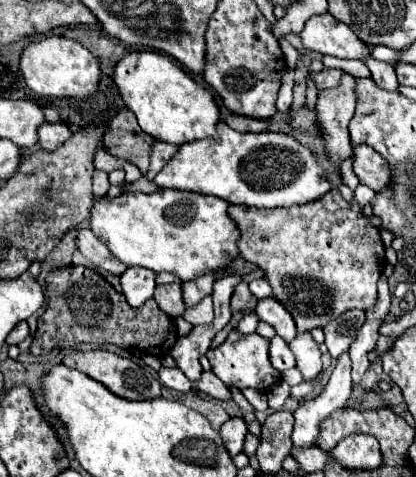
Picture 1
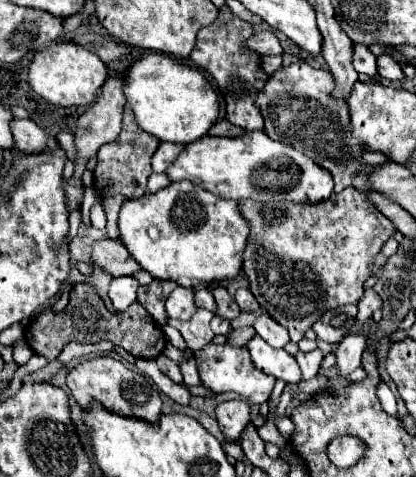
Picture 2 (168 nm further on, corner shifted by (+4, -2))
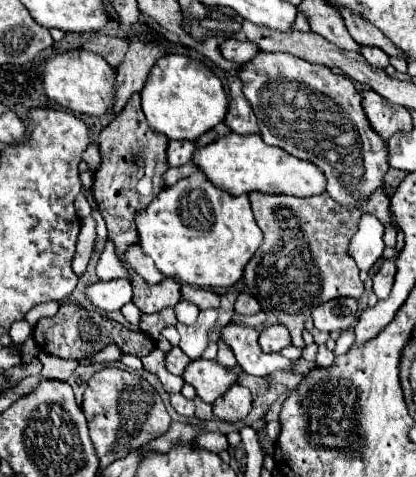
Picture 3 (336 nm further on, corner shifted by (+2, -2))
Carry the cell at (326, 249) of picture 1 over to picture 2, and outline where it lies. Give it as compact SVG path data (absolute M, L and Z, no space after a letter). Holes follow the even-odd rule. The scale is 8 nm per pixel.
M354 187L344 189L342 193L332 193L326 201L314 205L296 205L286 201L240 201L240 211L250 223L250 237L244 251L244 273L250 281L250 291L260 303L260 307L290 333L292 341L300 341L314 325L316 319L326 309L358 303L364 295L364 281L368 275L368 263L382 245L396 233L396 227L380 215L376 205L366 193L356 191Z

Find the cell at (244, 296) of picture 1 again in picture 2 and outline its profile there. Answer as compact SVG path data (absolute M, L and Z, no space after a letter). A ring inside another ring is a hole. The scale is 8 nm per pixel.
M214 287L210 289L216 301L216 315L224 317L224 319L236 319L240 315L240 309L236 307L236 301L228 295L228 291L224 287Z

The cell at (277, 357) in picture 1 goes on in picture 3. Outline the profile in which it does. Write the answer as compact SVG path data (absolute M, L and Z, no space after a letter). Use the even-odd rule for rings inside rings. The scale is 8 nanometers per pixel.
M228 323L222 329L222 337L232 347L238 365L248 375L266 377L270 373L282 371L282 373L292 373L292 375L298 375L298 377L306 377L316 367L312 361L306 361L306 359L288 361L282 355L266 355L264 351L260 351L258 331L252 329L252 327L242 327L242 325Z

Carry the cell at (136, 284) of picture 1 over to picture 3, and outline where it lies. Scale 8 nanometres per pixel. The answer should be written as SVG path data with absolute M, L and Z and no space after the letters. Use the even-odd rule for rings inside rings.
M128 279L98 281L86 287L88 299L104 311L120 311L126 303L132 301L132 285Z

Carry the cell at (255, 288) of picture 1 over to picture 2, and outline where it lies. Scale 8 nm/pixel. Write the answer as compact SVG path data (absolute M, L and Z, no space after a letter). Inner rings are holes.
M238 289L236 295L234 295L234 301L238 303L240 311L248 311L248 313L252 313L252 311L258 311L258 309L260 309L258 301L252 297L252 293L250 293L248 289Z

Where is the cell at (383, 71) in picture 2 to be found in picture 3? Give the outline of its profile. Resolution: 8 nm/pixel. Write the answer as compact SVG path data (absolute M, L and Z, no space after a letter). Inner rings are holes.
M362 47L362 55L364 59L372 65L372 67L380 67L380 69L386 69L390 65L390 59L384 51L380 49L374 49L374 47Z

